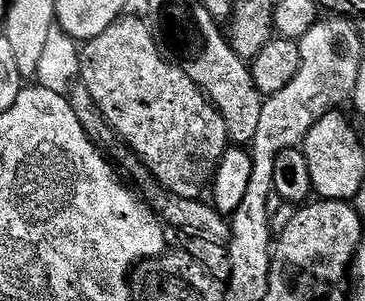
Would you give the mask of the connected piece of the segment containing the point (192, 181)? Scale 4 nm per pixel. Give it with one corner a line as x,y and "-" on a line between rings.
120,16
113,25
105,28
105,32
101,36
91,39
81,50
81,84
85,88
89,88
89,96
93,96
93,100
97,104
97,108
101,108
101,112
105,116
105,120
109,120
111,127
123,137
123,141
131,147
131,151
141,159
147,166
147,170
161,186
164,186
169,192
173,192
177,196
185,196
186,198
199,198
200,195
212,185
215,169
218,168
219,162
223,159
223,154
229,149
229,139
227,137
227,125
225,120
221,120
221,112
217,112
215,105
203,94
197,84
193,84
193,80
189,80
189,76
174,61
166,62
164,51
161,49
152,27
146,26
139,18
127,18
128,16

